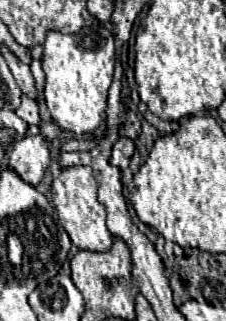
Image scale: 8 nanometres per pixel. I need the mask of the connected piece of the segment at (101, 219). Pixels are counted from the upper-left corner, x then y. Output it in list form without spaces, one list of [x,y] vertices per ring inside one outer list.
[[[89,166],[63,168],[61,174],[53,180],[51,192],[59,222],[79,250],[105,252],[111,248],[111,232],[105,226],[105,206],[101,206],[101,202],[97,200],[97,180],[93,170],[89,170]]]

